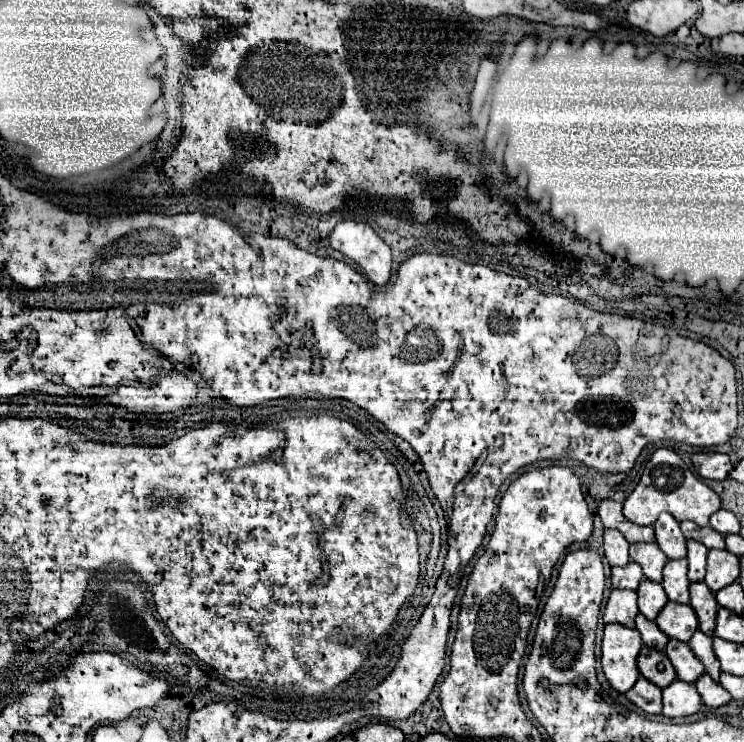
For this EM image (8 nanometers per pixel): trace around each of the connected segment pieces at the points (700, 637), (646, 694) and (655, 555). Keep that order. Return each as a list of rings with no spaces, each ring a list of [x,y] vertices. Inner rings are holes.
[[[696,630],[696,634],[692,636],[692,640],[688,642],[688,646],[692,648],[694,656],[704,664],[706,672],[712,676],[714,682],[718,682],[718,676],[720,676],[720,666],[718,666],[718,660],[714,658],[714,652],[712,652],[712,638],[702,634],[700,630]]]
[[[642,676],[636,680],[632,690],[626,692],[626,698],[632,704],[636,704],[640,710],[644,710],[646,714],[656,716],[662,712],[662,690]]]
[[[632,544],[630,546],[630,558],[642,566],[644,576],[654,582],[662,582],[662,568],[668,562],[666,554],[658,550],[658,544]]]

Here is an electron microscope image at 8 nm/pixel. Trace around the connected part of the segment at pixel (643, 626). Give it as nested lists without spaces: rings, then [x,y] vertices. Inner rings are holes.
[[[642,614],[636,616],[636,630],[640,632],[642,636],[642,642],[648,646],[648,648],[654,648],[654,650],[664,650],[666,644],[668,644],[668,636],[656,626],[656,622],[648,620],[648,618],[642,618]]]

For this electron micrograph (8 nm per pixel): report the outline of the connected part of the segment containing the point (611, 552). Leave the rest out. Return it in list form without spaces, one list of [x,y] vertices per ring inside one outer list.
[[[604,530],[604,554],[610,566],[626,566],[628,558],[628,542],[618,530]]]

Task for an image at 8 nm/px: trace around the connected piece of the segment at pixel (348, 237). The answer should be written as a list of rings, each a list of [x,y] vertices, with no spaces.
[[[350,220],[338,222],[330,234],[330,244],[334,250],[354,260],[372,284],[388,284],[394,262],[392,250],[370,226]]]

